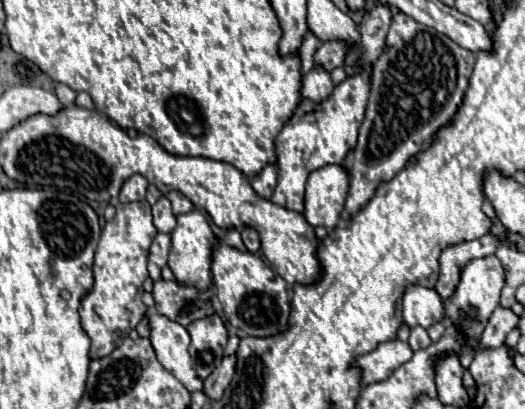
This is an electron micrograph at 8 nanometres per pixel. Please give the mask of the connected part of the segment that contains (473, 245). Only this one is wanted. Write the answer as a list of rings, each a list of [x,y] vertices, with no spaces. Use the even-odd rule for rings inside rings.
[[[486,234],[482,240],[466,240],[466,242],[444,248],[440,254],[440,274],[434,286],[440,298],[444,300],[444,296],[452,294],[452,288],[456,286],[456,276],[460,276],[460,268],[464,268],[468,260],[486,258],[494,254],[498,246],[500,246],[500,240]]]

